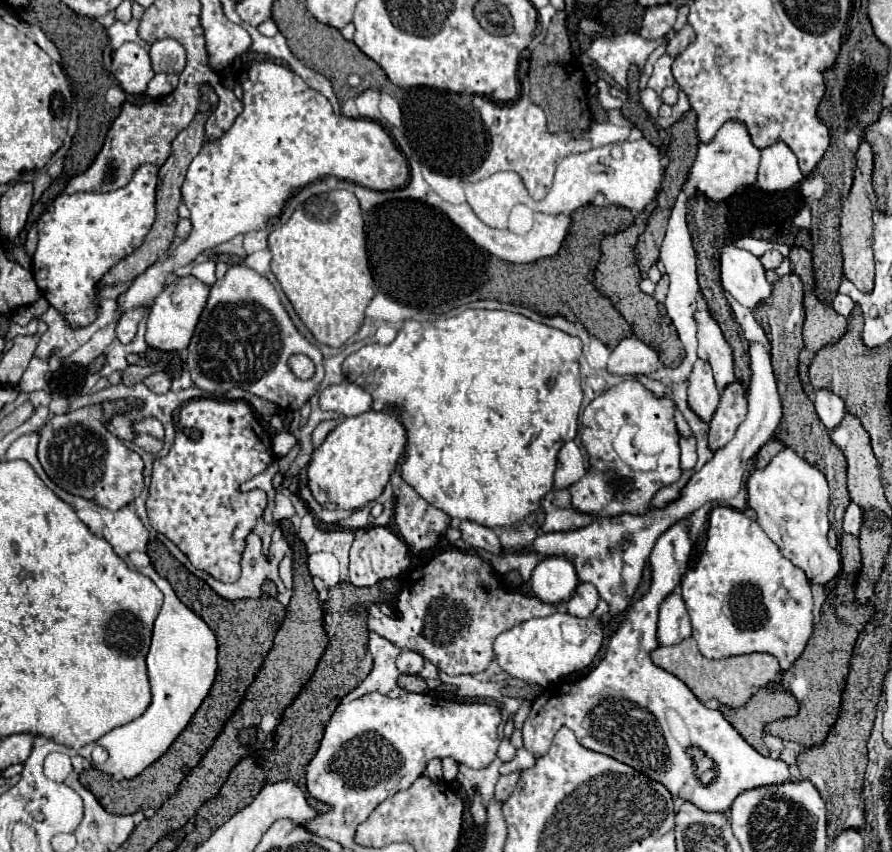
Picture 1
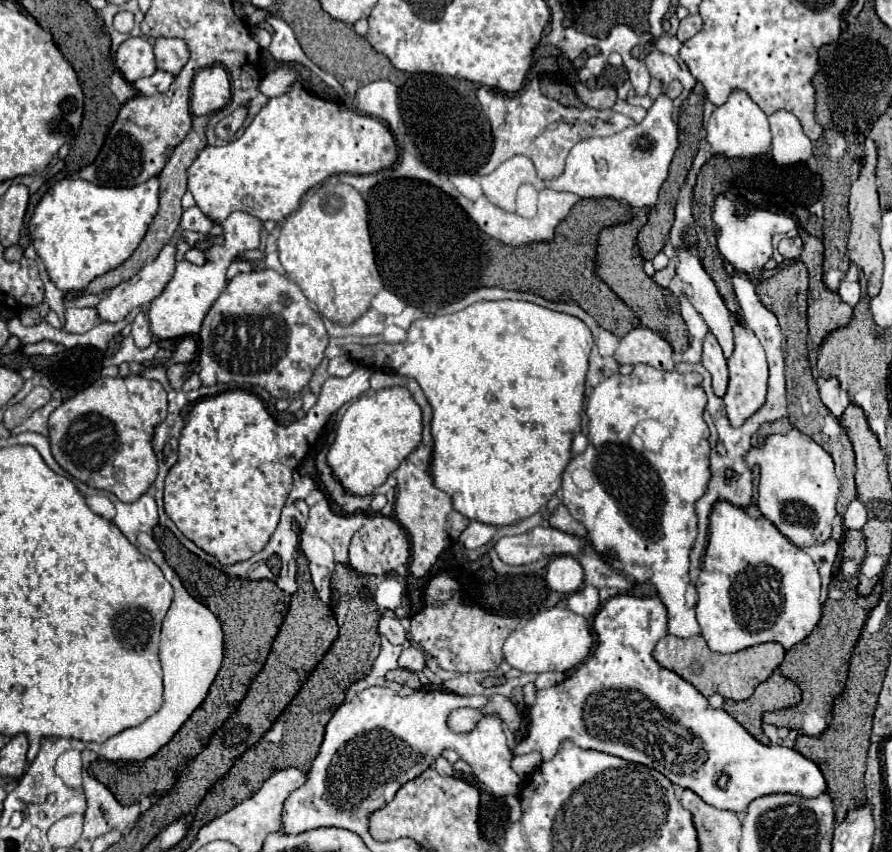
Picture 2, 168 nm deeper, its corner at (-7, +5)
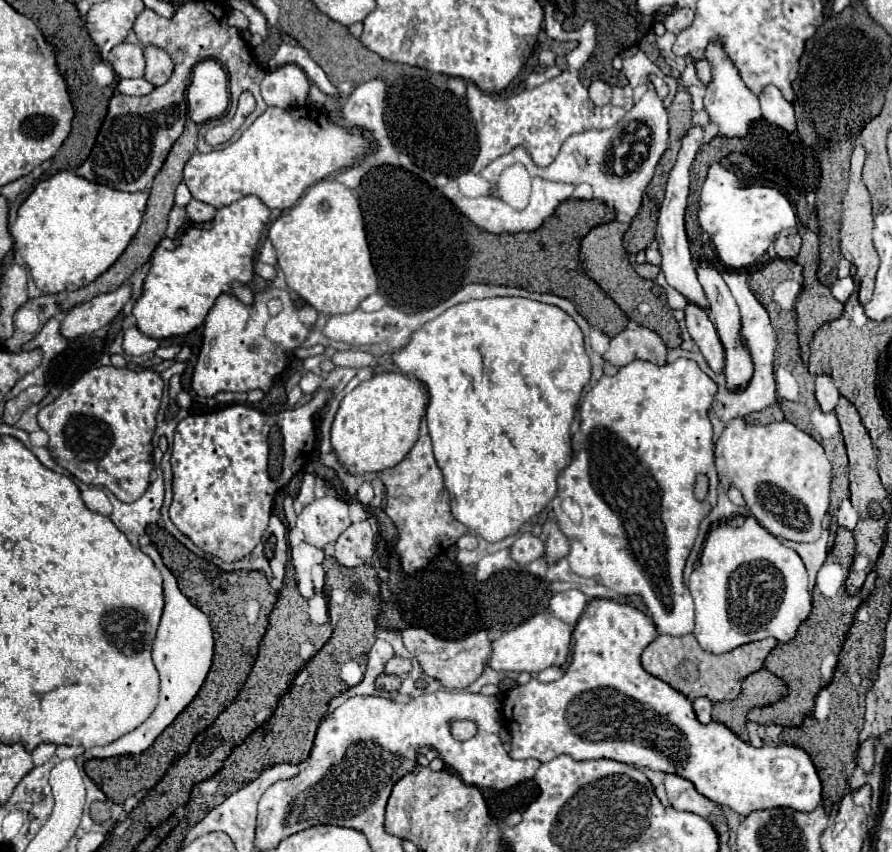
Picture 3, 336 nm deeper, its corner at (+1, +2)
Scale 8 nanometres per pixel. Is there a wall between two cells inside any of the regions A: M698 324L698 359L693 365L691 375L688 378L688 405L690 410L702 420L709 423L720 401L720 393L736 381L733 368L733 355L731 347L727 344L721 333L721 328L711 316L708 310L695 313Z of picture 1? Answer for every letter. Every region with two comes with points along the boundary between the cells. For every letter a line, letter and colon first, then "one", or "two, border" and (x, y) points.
A: two, border (698, 359), (704, 359), (708, 363), (715, 386), (720, 392)

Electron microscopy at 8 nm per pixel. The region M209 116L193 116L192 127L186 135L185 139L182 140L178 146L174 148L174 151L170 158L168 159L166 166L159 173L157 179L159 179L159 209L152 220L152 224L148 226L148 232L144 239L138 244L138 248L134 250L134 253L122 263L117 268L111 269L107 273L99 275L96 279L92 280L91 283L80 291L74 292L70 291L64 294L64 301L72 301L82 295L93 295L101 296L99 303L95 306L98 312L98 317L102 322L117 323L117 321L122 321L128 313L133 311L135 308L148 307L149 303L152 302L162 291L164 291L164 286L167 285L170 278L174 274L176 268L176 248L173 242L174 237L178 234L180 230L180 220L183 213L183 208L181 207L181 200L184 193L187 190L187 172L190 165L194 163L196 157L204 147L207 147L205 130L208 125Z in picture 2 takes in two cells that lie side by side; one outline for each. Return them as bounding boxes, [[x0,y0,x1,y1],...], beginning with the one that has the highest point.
[[64,116,209,301],[95,241,176,323]]

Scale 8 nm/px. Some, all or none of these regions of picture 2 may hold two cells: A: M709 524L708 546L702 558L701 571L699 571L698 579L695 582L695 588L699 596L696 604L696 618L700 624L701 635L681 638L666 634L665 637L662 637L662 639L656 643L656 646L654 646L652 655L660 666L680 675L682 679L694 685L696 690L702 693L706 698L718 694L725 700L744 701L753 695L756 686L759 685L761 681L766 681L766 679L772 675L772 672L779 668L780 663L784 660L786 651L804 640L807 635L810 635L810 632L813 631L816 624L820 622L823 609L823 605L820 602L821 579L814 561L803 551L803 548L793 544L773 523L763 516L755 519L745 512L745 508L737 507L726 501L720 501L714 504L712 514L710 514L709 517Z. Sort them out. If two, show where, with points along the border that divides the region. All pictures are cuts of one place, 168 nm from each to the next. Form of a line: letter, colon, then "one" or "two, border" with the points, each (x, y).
A: two, border (701, 634), (706, 644), (716, 652), (735, 652), (768, 641), (778, 642), (786, 650)

